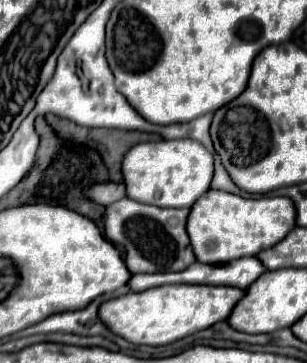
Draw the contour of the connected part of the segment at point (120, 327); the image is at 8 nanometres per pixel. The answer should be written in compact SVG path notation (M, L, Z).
M167 284L149 288L145 292L129 292L121 298L113 298L99 308L101 320L119 336L133 344L163 346L181 340L189 334L201 332L221 320L227 320L243 298L241 288L233 286L189 286L189 284Z

